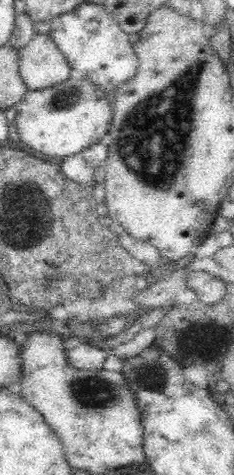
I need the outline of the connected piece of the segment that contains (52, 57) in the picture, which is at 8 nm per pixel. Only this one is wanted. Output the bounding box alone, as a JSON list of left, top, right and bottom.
[18,33,72,90]

